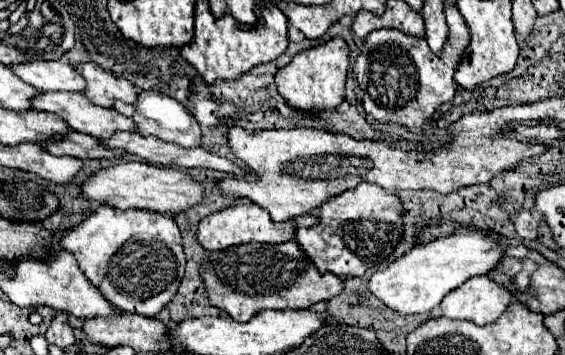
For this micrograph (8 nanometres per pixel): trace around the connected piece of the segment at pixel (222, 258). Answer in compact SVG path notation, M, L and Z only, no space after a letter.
M294 240L284 244L250 242L212 252L210 262L204 266L204 284L210 304L238 322L250 320L266 308L310 308L312 304L330 300L344 290L344 280L332 272L320 274Z

